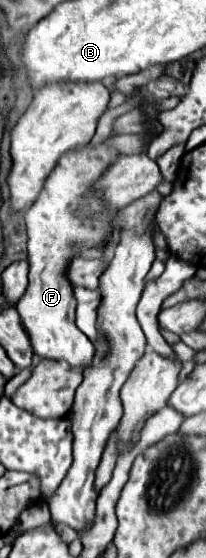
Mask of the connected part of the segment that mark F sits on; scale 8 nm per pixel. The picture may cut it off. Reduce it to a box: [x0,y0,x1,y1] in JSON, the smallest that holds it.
[16,143,116,369]

